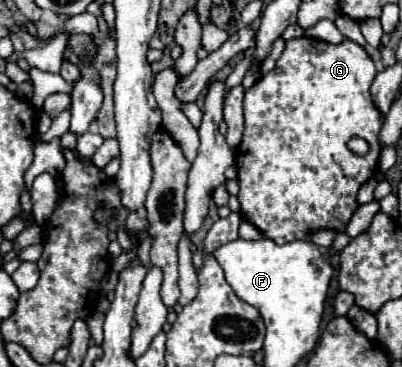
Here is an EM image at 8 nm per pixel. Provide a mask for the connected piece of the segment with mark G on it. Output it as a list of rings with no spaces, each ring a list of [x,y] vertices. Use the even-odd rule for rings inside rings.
[[[303,37],[287,41],[277,67],[245,93],[245,133],[235,151],[239,167],[237,197],[241,201],[241,217],[253,223],[265,237],[275,243],[289,243],[295,239],[307,239],[307,235],[317,229],[333,229],[337,233],[345,231],[357,209],[355,195],[359,187],[377,173],[381,151],[377,137],[385,117],[375,107],[369,93],[375,75],[377,71],[371,57],[351,39],[333,45]],[[351,137],[367,139],[371,145],[369,155],[359,157],[349,151],[347,141]]]

